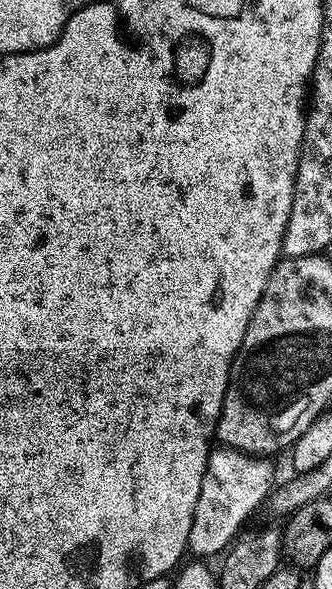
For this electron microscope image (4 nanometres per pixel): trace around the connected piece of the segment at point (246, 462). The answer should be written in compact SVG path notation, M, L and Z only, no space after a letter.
M217 447L210 452L189 536L188 552L193 553L194 558L209 559L205 557L221 555L228 550L246 528L245 520L270 496L275 485L273 466L272 460L240 453L237 449Z

